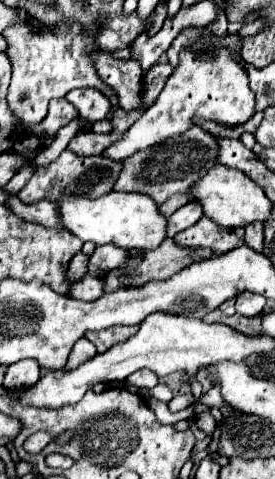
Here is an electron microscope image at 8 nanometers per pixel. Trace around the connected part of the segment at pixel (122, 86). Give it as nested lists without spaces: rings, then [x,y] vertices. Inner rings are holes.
[[[105,50],[95,52],[93,60],[101,80],[105,80],[119,94],[119,106],[123,110],[141,108],[139,96],[143,92],[145,70],[137,66],[135,60],[115,60]]]

